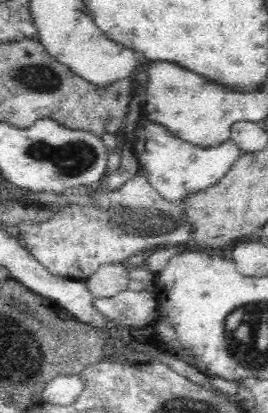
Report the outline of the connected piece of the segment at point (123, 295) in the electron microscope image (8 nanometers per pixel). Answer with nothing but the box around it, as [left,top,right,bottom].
[93,289,158,328]

